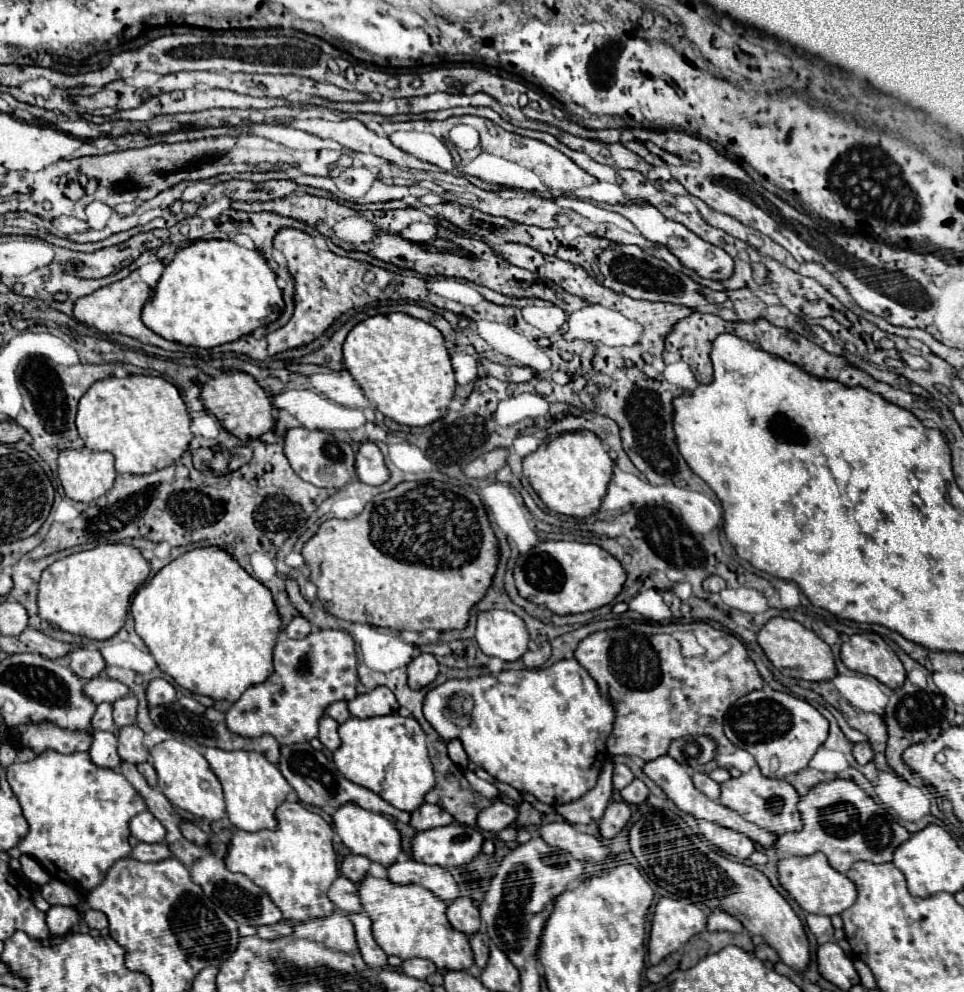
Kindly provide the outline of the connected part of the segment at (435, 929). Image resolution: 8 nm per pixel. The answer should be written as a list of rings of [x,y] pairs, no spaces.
[[[367,876],[359,886],[359,898],[363,910],[373,920],[373,936],[377,944],[401,960],[407,958],[427,958],[439,970],[467,970],[475,964],[469,946],[469,936],[455,930],[445,916],[445,902],[423,886],[407,884],[399,886],[387,878],[377,880]]]

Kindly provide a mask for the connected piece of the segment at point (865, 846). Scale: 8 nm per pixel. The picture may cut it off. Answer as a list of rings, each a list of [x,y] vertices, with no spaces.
[[[829,780],[813,786],[799,800],[799,812],[803,818],[803,830],[777,836],[775,850],[781,856],[809,856],[823,852],[829,864],[837,872],[847,872],[853,862],[891,862],[893,852],[911,834],[871,796],[867,796],[851,780]]]

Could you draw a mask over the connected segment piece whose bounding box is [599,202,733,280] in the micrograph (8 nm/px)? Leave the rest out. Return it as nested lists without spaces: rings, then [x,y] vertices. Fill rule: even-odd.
[[[599,202],[599,206],[605,208],[605,210],[611,210],[611,212],[617,212],[621,216],[625,216],[627,220],[631,220],[635,224],[635,228],[647,240],[657,242],[661,246],[667,246],[681,260],[681,264],[685,264],[687,268],[693,268],[699,276],[713,278],[713,280],[727,280],[733,274],[733,260],[731,260],[731,256],[725,250],[721,250],[721,248],[701,240],[697,234],[687,230],[683,224],[665,218],[653,204],[647,204],[647,202],[635,202],[635,204],[607,204],[607,202]]]

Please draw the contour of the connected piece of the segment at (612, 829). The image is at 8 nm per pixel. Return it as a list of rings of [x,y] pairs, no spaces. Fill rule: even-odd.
[[[611,802],[601,818],[601,826],[599,826],[601,836],[613,838],[615,834],[619,834],[625,828],[629,816],[631,816],[631,812],[629,812],[629,806],[625,802]]]

